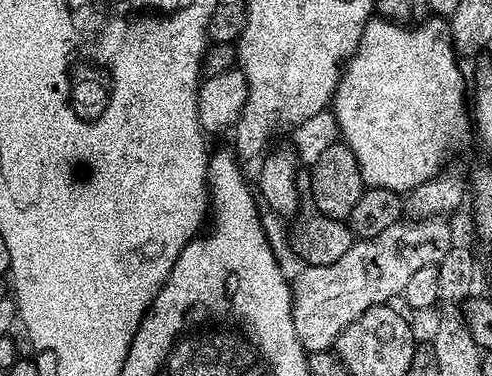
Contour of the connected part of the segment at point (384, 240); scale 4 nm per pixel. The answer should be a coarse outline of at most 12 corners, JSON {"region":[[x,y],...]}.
{"region":[[446,218],[400,221],[292,284],[305,351],[402,296],[453,246]]}

